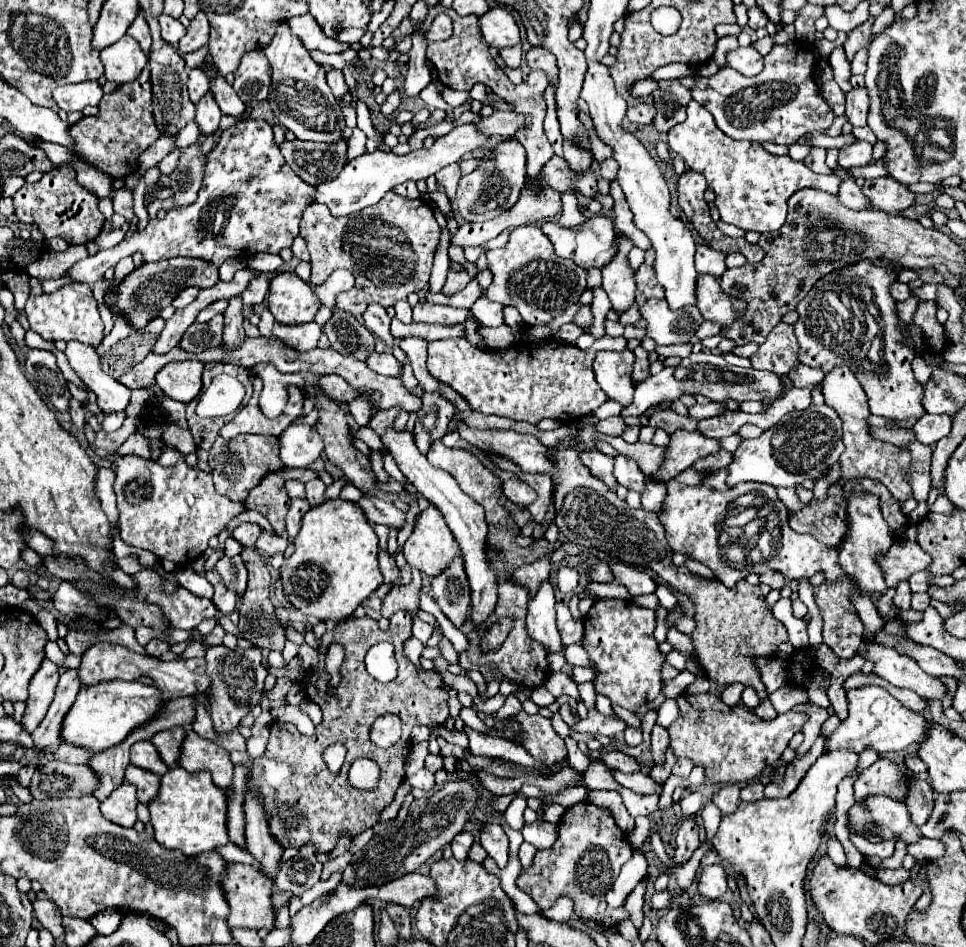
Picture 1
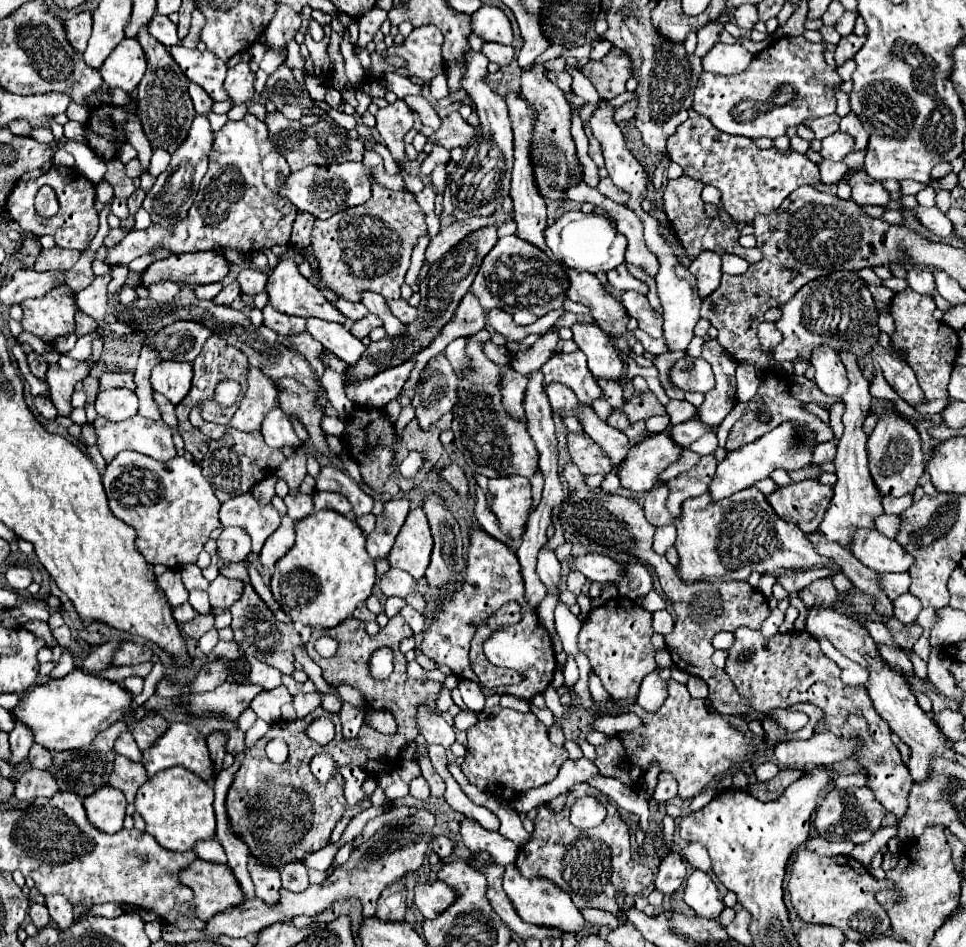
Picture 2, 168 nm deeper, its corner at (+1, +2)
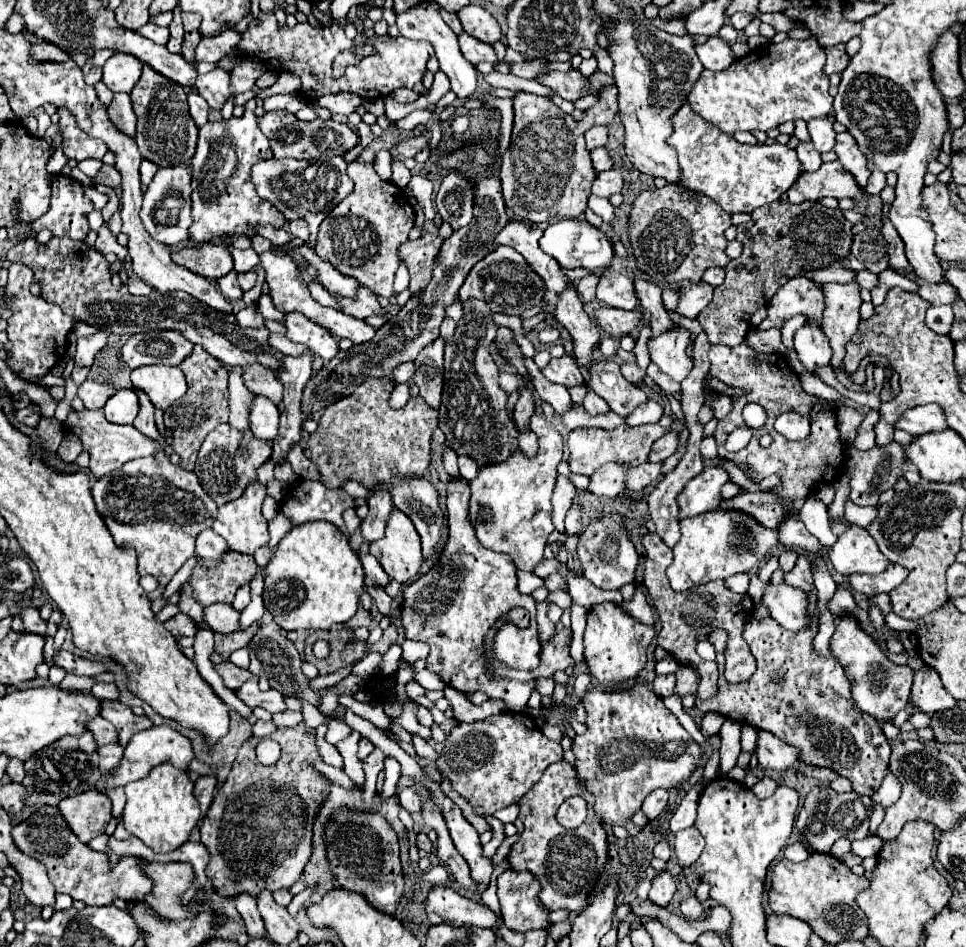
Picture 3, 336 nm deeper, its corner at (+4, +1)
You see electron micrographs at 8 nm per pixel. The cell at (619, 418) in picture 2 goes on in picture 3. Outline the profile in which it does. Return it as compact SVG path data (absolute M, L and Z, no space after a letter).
M588 392L586 398L584 398L584 408L590 412L590 414L602 414L602 412L608 412L610 406L594 392Z

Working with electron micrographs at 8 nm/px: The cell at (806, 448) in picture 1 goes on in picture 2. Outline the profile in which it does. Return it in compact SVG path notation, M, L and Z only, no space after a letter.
M781 423L779 427L765 433L763 437L735 449L735 451L727 451L725 459L717 467L713 483L709 485L709 493L711 493L713 501L721 501L721 499L733 495L735 491L751 487L757 481L761 481L765 477L771 477L771 473L777 471L777 469L799 471L799 469L811 465L813 451L815 451L817 443L815 441L805 441L803 439L805 435L813 435L813 431L807 425L801 425L801 429L799 429L797 423Z

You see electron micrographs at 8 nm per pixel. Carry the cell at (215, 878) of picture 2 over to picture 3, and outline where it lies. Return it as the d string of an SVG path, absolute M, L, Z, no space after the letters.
M140 858L140 868L142 872L146 872L146 876L152 880L152 890L144 896L144 902L156 910L158 914L162 916L170 916L172 920L176 918L182 918L182 916L196 916L200 912L200 908L194 908L194 902L188 904L188 908L184 910L184 906L180 904L180 896L192 886L192 880L194 880L194 874L192 874L192 866L188 862L148 862L144 858Z

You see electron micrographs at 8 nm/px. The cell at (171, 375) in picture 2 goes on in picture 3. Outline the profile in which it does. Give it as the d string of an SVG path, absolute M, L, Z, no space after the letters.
M152 364L132 370L132 388L148 394L154 408L166 410L186 394L186 380L178 366Z

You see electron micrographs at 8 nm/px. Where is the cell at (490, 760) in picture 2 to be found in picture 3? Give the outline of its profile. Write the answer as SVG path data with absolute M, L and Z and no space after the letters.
M502 712L482 722L456 724L438 754L436 768L482 818L516 804L554 760L562 760L560 742L548 740L528 714Z

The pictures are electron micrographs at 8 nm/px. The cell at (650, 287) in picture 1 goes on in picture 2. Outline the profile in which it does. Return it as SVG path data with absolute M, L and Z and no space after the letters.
M619 265L613 271L609 271L607 273L607 279L609 279L609 285L615 287L615 289L623 289L623 291L629 291L631 289L631 291L637 291L637 293L643 293L643 295L647 295L647 291L649 291L649 287L643 281L635 279L627 271L625 265Z

